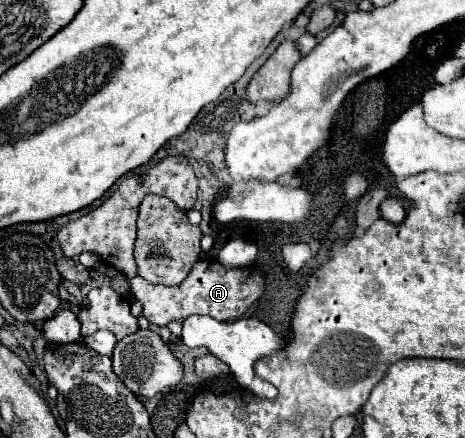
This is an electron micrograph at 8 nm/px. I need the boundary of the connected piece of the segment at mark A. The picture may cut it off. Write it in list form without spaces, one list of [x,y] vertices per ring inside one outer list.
[[[199,260],[195,268],[189,272],[187,280],[179,286],[161,286],[149,284],[141,276],[131,278],[131,292],[135,300],[141,302],[143,314],[149,322],[167,326],[171,320],[185,320],[191,314],[207,314],[221,322],[231,322],[263,294],[263,278],[257,268],[241,268],[241,270],[223,270],[215,260]]]

